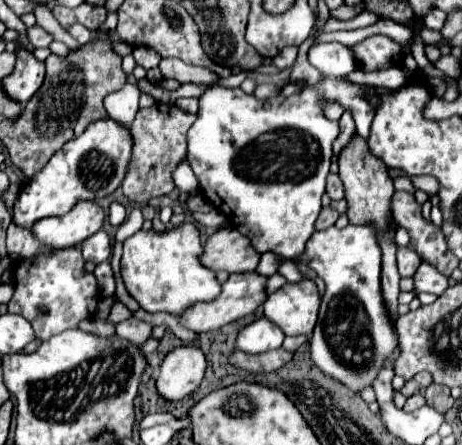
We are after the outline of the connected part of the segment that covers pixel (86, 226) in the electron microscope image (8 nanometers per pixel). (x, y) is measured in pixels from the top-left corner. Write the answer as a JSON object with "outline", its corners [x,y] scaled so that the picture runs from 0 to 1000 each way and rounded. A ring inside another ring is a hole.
{"outline":[[[171,452],[136,488],[97,488],[71,506],[84,546],[119,560],[162,555],[223,510],[227,474],[206,452]]]}

